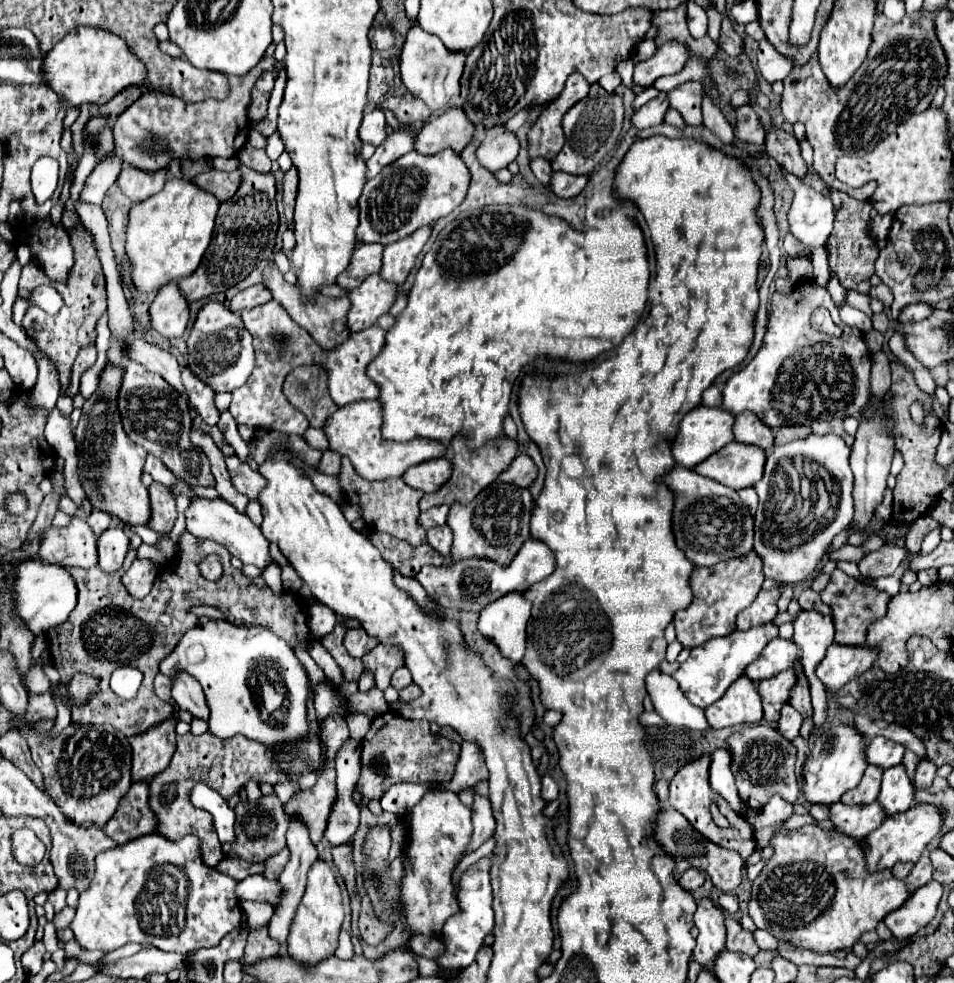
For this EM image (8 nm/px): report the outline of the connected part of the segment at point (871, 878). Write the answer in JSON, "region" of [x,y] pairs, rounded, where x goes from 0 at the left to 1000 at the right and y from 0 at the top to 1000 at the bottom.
{"region":[[[844,839],[829,845],[819,845],[812,849],[808,860],[812,864],[810,872],[789,896],[785,933],[796,945],[802,945],[814,955],[827,957],[835,963],[844,963],[856,969],[890,965],[900,957],[903,949],[915,947],[930,929],[938,927],[955,913],[949,898],[940,894],[932,884],[909,888],[907,872],[900,860],[882,845],[865,843],[861,839]]]}

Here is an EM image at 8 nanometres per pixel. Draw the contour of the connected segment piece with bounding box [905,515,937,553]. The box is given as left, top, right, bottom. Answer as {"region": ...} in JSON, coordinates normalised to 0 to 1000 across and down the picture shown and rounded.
{"region":[[[968,524],[965,528],[961,528],[955,536],[953,536],[953,542],[951,542],[951,548],[949,548],[949,556],[953,558],[953,563],[961,563],[965,558],[965,550],[972,542],[976,542],[978,538],[982,536],[982,530],[978,530],[974,524]]]}

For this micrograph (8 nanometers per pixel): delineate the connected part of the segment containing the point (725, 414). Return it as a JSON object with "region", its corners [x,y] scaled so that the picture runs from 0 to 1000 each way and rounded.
{"region":[[[731,414],[726,418],[722,418],[718,422],[718,426],[714,428],[714,436],[710,440],[710,447],[705,451],[705,465],[710,469],[710,473],[716,475],[729,475],[731,471],[739,469],[741,465],[745,465],[747,461],[752,461],[754,457],[758,457],[762,451],[766,451],[768,445],[768,430],[770,430],[770,422],[766,422],[762,416],[758,414]]]}

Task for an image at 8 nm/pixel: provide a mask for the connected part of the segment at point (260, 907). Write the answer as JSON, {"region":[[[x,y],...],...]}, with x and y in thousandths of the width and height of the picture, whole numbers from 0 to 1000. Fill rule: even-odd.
{"region":[[[255,917],[253,925],[255,931],[253,941],[261,947],[278,943],[283,938],[287,929],[287,924],[284,921],[280,921],[280,919],[267,919],[267,917]]]}

